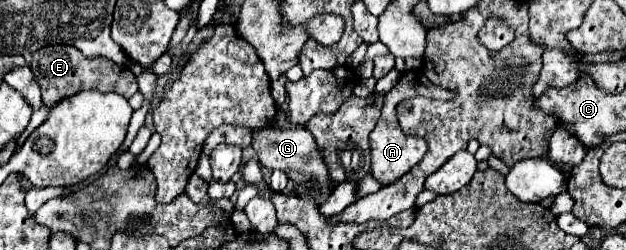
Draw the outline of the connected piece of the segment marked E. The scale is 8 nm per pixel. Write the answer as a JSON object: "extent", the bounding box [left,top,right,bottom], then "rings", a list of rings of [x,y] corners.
{"extent":[30,46,138,106],"rings":[[[46,46],[46,48],[40,48],[38,52],[34,52],[30,68],[34,72],[36,82],[42,88],[42,102],[46,106],[54,106],[62,98],[74,96],[74,94],[78,94],[82,90],[116,92],[116,94],[120,94],[124,98],[130,98],[132,94],[138,92],[136,76],[126,66],[118,66],[112,60],[104,58],[104,56],[86,58],[74,46]]]}

